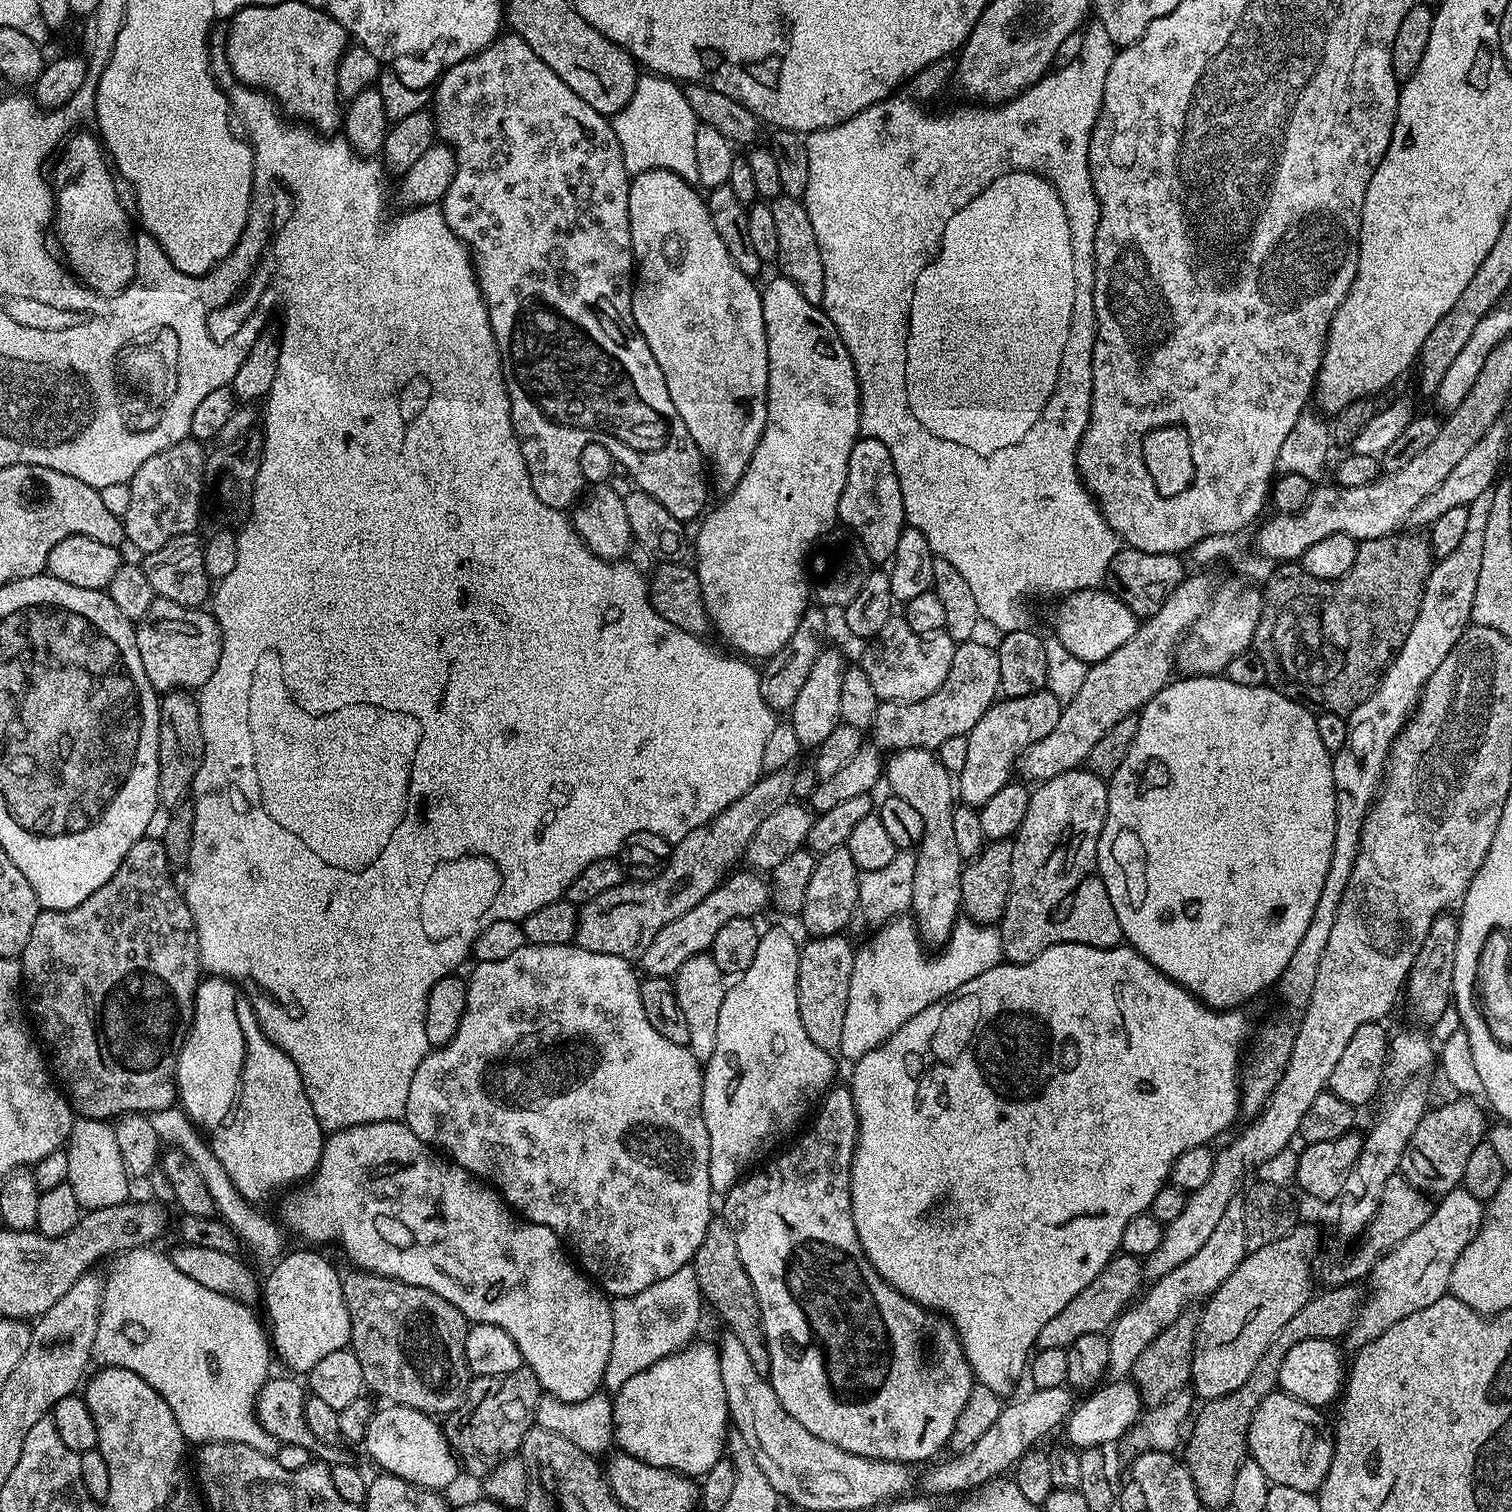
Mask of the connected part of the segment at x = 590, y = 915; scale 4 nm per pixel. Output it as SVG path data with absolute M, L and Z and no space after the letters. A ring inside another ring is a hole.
M791 767L767 773L752 784L738 802L730 802L730 806L710 818L710 822L698 826L698 830L690 830L686 838L673 844L662 874L649 880L619 884L614 886L614 890L606 890L606 894L598 894L598 898L579 905L574 939L576 947L594 954L614 954L623 960L635 961L642 950L650 946L654 934L658 934L662 926L694 910L706 894L718 887L729 875L731 864L743 857L758 826L762 826L770 814L790 803L793 790L794 771Z

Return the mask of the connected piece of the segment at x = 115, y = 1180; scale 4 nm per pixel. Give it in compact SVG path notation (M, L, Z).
M73 1119L72 1133L66 1141L68 1185L74 1190L81 1209L91 1210L125 1203L129 1199L130 1177L118 1150L115 1127L108 1120Z

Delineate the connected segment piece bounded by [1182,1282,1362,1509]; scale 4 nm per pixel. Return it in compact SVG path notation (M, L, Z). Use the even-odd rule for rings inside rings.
M1344 1282L1339 1286L1332 1287L1336 1288L1328 1288L1325 1292L1317 1291L1312 1299L1306 1302L1306 1306L1302 1306L1302 1310L1298 1310L1298 1314L1294 1314L1294 1318L1290 1318L1290 1322L1286 1322L1286 1326L1282 1326L1282 1330L1278 1330L1278 1334L1270 1342L1266 1354L1262 1354L1258 1366L1254 1366L1254 1374L1250 1374L1250 1378L1246 1378L1246 1382L1242 1382L1242 1386L1238 1386L1238 1390L1234 1390L1222 1398L1203 1401L1199 1405L1199 1408L1201 1407L1200 1413L1198 1413L1198 1408L1198 1411L1195 1413L1195 1416L1197 1415L1196 1421L1194 1421L1195 1416L1191 1421L1191 1424L1193 1423L1192 1433L1186 1436L1182 1459L1188 1466L1190 1478L1194 1478L1196 1493L1201 1505L1205 1509L1227 1509L1231 1505L1234 1498L1234 1477L1238 1474L1238 1466L1248 1456L1248 1427L1250 1426L1250 1418L1254 1414L1254 1410L1262 1402L1262 1398L1266 1398L1271 1392L1277 1391L1280 1382L1280 1371L1282 1370L1282 1360L1286 1358L1286 1352L1290 1350L1290 1346L1310 1338L1336 1340L1343 1337L1348 1329L1352 1327L1352 1323L1356 1321L1356 1314L1359 1312L1362 1303L1361 1285L1356 1282Z

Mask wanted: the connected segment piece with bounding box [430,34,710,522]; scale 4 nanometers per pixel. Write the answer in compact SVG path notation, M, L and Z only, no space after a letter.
M515 34L497 36L490 47L483 48L478 54L458 62L452 68L443 69L442 75L444 77L436 84L436 96L434 92L430 100L430 111L436 121L435 135L456 154L456 169L443 196L442 211L446 226L454 230L472 258L472 268L480 283L480 292L484 296L484 305L490 318L490 330L498 346L504 385L510 398L514 434L518 438L518 446L522 450L534 494L538 494L538 498L542 498L546 506L561 510L571 509L581 499L586 488L582 469L578 467L578 454L582 454L584 444L602 442L602 446L610 450L617 465L627 473L639 491L662 502L662 506L666 506L666 510L670 510L674 518L685 522L691 522L692 519L695 521L705 511L704 503L708 500L710 480L706 475L706 461L698 446L694 446L694 438L690 438L686 422L682 422L678 410L674 410L674 402L670 402L670 390L666 390L666 378L662 378L662 370L658 362L654 362L654 354L650 354L650 350L646 348L646 338L642 338L634 322L634 261L628 205L630 174L626 170L626 162L622 158L611 119L594 110L594 106L582 102L582 98L578 98L578 94L574 94L574 90L570 90L570 86L566 86L566 82L562 82L562 78L558 78L558 74L554 74L554 70L550 70L550 66L546 66L546 62L542 62L542 58L534 54L534 50L530 50L530 46L526 46L523 38Z

